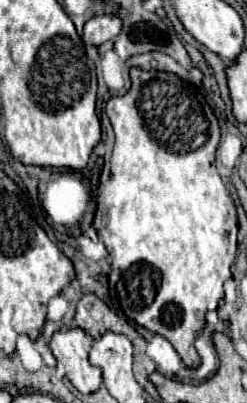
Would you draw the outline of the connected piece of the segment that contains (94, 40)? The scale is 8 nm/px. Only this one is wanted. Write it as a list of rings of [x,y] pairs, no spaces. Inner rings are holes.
[[[93,16],[84,25],[81,36],[86,46],[101,46],[107,40],[113,40],[121,32],[121,20],[117,16]]]

